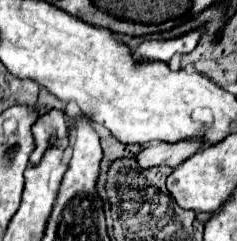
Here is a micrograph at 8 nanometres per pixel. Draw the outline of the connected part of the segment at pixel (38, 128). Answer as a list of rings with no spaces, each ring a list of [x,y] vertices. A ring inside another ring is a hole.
[[[51,110],[51,112],[43,114],[43,116],[39,116],[39,120],[37,120],[35,126],[33,126],[33,136],[35,136],[37,148],[35,148],[33,154],[31,154],[31,164],[37,164],[37,162],[41,160],[43,152],[45,152],[47,146],[49,146],[49,138],[51,138],[51,136],[63,138],[63,136],[67,136],[67,130],[69,130],[69,126],[67,126],[67,122],[65,122],[63,112]]]

